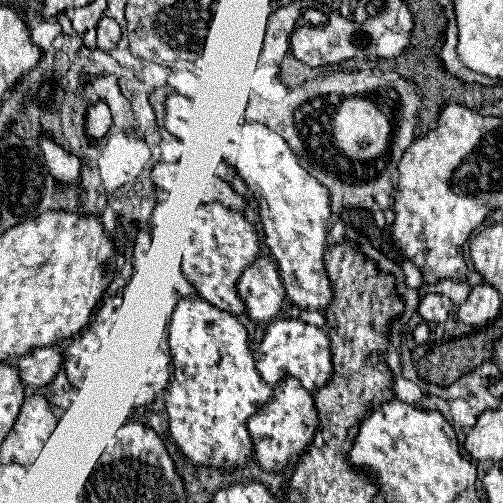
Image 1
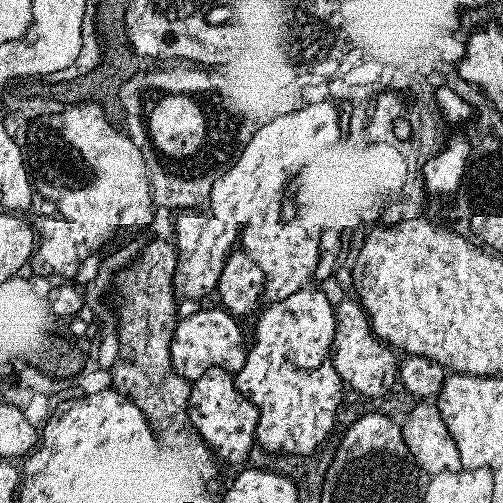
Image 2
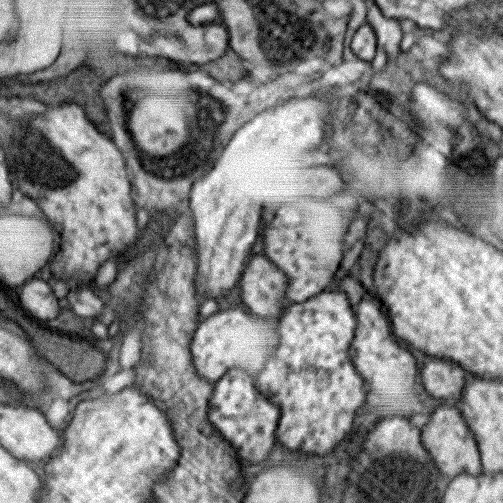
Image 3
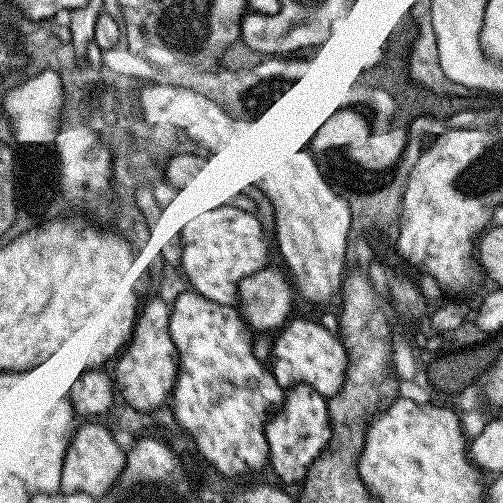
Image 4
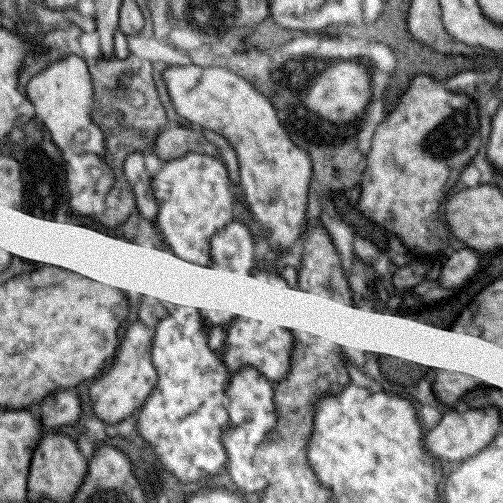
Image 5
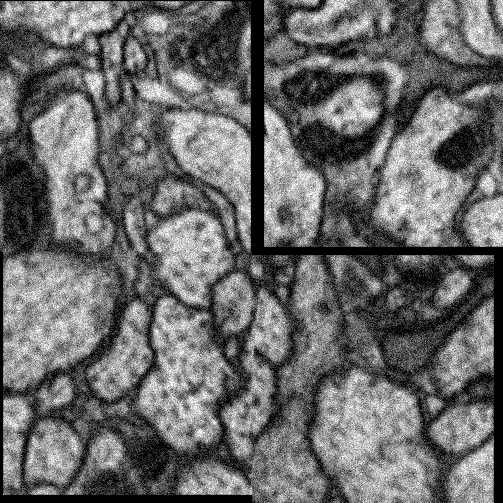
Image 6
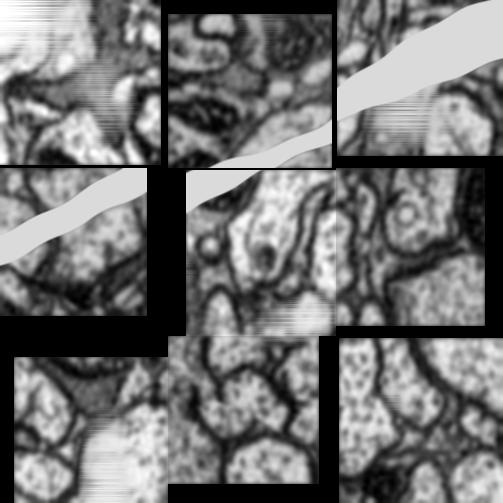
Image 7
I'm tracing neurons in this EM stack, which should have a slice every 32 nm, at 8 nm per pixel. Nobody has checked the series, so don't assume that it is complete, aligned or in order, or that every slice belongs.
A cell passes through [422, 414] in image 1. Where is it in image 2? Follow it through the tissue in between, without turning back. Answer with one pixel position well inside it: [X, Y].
[90, 447]

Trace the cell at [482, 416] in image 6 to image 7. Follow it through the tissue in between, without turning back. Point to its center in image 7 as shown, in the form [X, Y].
[40, 476]

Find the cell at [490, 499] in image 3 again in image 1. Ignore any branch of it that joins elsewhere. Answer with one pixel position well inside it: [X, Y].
[2, 497]

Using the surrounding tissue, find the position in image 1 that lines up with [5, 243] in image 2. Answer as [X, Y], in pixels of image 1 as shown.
[496, 251]

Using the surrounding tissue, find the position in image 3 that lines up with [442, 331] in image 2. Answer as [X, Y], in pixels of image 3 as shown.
[462, 332]

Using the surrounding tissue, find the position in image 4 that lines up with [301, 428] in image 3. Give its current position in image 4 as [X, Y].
[246, 450]

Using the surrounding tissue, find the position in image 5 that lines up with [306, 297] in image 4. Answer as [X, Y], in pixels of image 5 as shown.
[269, 249]

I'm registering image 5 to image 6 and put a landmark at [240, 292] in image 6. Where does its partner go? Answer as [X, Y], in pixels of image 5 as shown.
[236, 248]

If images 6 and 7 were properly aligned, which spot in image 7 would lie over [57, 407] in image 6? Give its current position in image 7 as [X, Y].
[474, 436]

